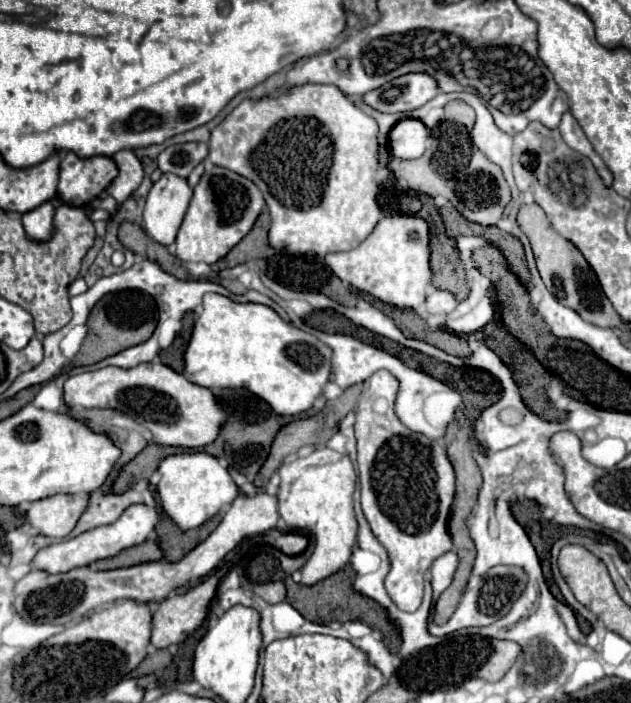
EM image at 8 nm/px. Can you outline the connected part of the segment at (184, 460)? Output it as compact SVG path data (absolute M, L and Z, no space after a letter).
M206 451L170 455L160 463L158 473L158 495L162 507L170 515L170 519L184 531L200 527L204 521L212 519L224 505L230 505L238 497L238 487L226 467L222 467L220 461Z

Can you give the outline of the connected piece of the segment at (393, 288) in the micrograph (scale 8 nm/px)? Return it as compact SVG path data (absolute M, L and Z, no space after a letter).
M386 213L358 247L344 253L330 253L324 261L334 275L356 289L396 307L418 309L426 301L426 291L432 285L430 225L416 215Z

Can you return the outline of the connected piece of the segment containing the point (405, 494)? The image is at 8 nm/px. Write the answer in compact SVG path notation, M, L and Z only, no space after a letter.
M376 371L354 407L356 413L356 439L358 439L358 473L360 473L360 491L362 491L362 511L370 523L376 539L386 547L392 569L386 577L386 591L392 601L404 611L416 611L422 603L426 571L430 569L436 557L452 551L452 537L448 537L448 517L456 491L454 467L446 455L446 447L442 443L434 443L422 433L412 433L394 413L396 393L400 383L388 371Z

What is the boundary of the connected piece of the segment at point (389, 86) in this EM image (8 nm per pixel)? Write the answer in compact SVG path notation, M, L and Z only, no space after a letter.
M406 73L364 95L364 103L382 113L408 113L436 97L436 79L428 73Z

